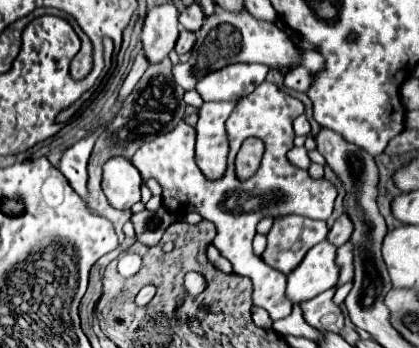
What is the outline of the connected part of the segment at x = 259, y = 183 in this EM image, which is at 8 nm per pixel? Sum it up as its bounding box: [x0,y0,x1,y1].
[131,83,337,321]

